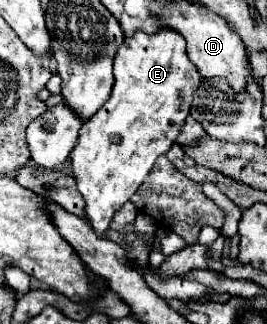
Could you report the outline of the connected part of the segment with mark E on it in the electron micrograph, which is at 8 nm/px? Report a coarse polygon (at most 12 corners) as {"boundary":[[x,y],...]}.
{"boundary":[[137,30],[69,156],[99,236],[179,136],[201,74]]}

